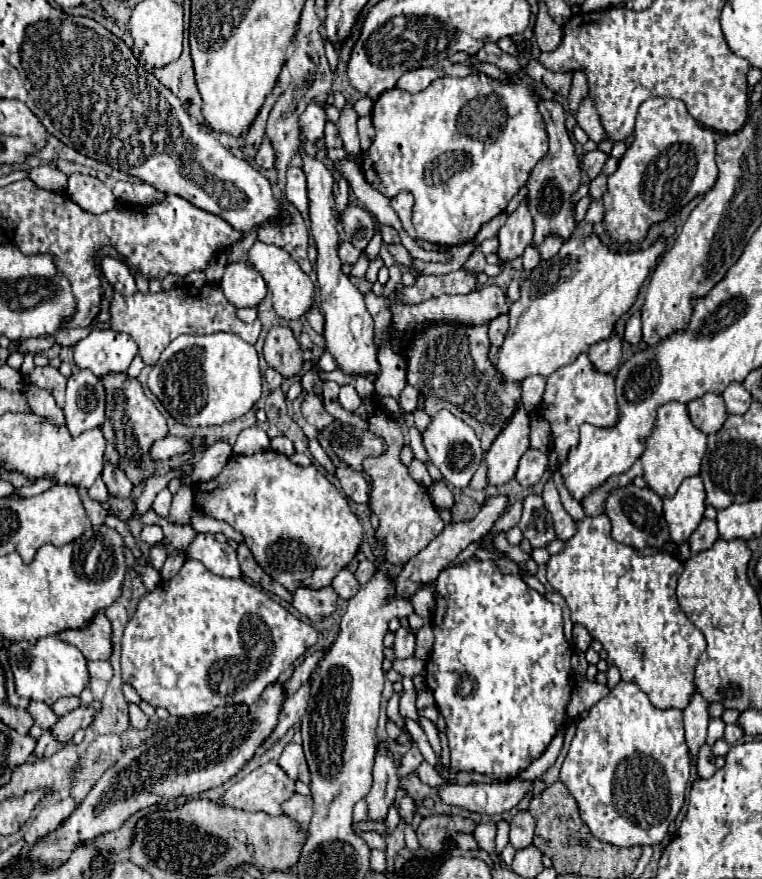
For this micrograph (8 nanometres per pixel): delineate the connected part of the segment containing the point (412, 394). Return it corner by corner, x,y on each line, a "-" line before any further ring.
406,385
406,387
402,389
402,393
400,393
398,403
400,403
400,411
402,411
402,413
414,411
414,409
418,407
418,391
416,391
414,387

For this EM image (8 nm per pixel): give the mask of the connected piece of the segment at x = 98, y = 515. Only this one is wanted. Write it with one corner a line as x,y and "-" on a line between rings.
78,487
78,495
80,495
80,499
82,499
84,507
86,507
86,513
88,513
92,525
94,525
94,527
102,525
102,523
104,523
104,517
108,515
108,511
102,509
102,505
100,505
98,501
92,501
92,499
88,497
88,491
86,491
84,487

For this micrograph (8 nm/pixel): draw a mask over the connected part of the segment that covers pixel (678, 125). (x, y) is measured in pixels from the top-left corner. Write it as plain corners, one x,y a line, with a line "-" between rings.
652,97
640,105
634,141
620,159
618,169
608,177
608,191
604,193
604,227
620,243
640,241
646,237
650,225
674,215
696,195
704,195
716,183
716,177
718,169
714,163
714,131
694,121
682,101
670,97

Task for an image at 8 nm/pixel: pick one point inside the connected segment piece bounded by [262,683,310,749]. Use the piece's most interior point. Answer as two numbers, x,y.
294,707

